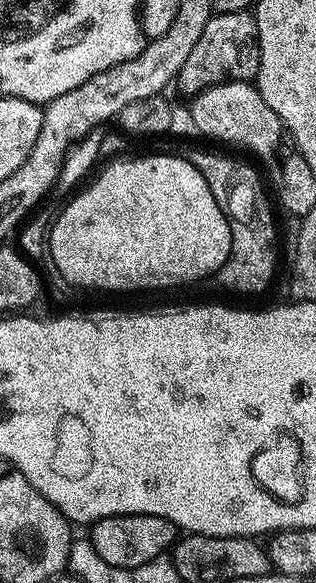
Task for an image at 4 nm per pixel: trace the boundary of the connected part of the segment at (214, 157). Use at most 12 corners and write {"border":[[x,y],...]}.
{"border":[[203,148],[201,170],[229,222],[217,280],[255,296],[275,276],[275,216],[260,169]]}

